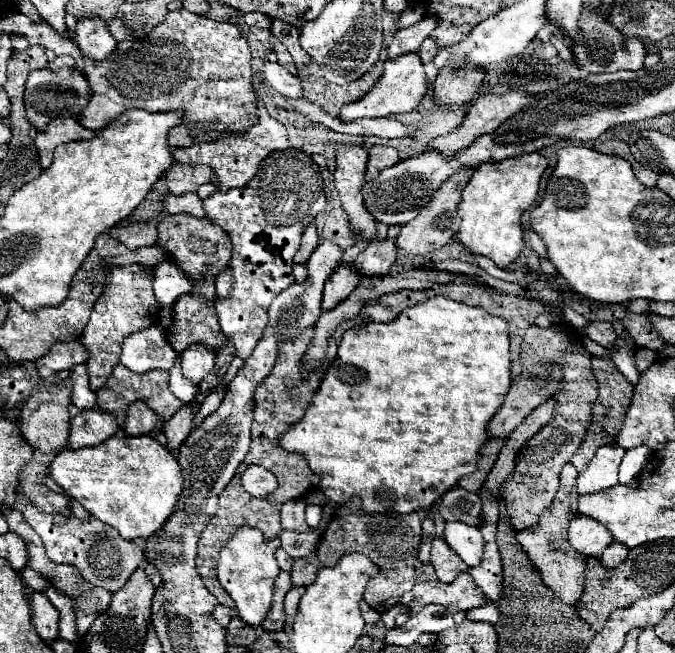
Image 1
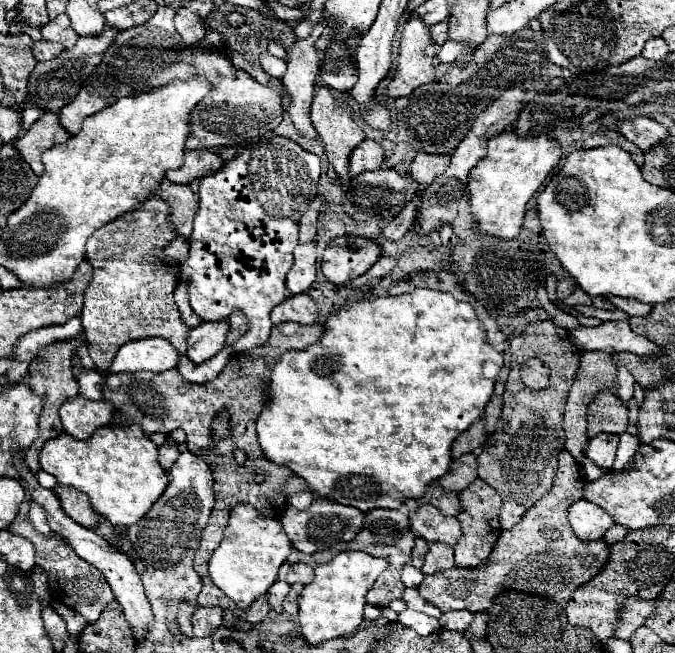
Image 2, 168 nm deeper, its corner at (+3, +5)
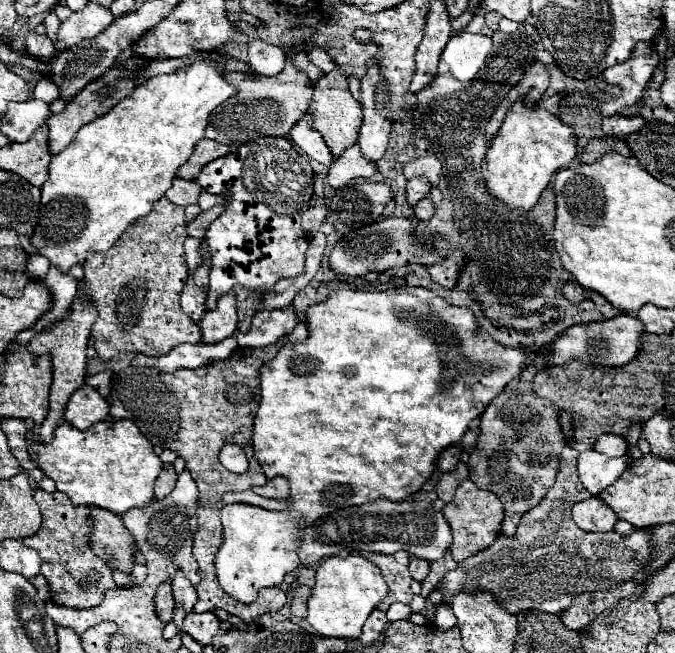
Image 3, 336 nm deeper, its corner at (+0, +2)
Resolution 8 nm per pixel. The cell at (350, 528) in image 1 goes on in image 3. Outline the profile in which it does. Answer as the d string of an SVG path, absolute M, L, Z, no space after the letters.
M397 551L395 555L385 555L385 553L363 553L365 559L373 561L383 577L385 577L385 583L389 587L389 593L385 595L385 599L377 605L377 609L381 611L387 611L391 603L395 601L401 601L401 603L411 603L411 597L413 597L413 591L409 589L411 585L411 573L407 569L409 565L409 553L407 551Z

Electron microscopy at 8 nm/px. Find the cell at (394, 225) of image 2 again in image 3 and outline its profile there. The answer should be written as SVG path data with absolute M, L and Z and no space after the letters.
M425 197L425 201L421 201L413 207L413 217L415 217L415 221L427 221L427 219L431 219L433 211L435 211L435 207L433 207L431 199Z

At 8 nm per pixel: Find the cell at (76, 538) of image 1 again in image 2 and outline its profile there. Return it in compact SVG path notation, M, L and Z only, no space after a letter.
M32 502L32 504L30 504L30 522L32 522L32 526L34 526L36 530L40 530L42 534L46 534L46 536L50 536L50 534L52 534L52 532L50 532L50 526L48 526L48 522L46 522L44 508L42 508L42 506L38 506L36 502Z

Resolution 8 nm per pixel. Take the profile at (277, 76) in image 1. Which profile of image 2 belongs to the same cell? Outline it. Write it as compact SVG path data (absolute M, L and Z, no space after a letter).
M262 52L258 60L260 60L260 66L262 66L262 70L264 70L266 74L270 74L272 78L282 80L282 74L286 72L286 62L284 62L282 58L272 56L270 52Z

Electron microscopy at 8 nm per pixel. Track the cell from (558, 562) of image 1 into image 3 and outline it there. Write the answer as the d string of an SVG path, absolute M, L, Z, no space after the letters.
M565 445L563 453L559 457L559 473L557 473L555 485L547 491L547 495L543 497L543 501L537 507L529 509L521 517L521 523L513 537L499 535L497 541L489 549L475 553L473 557L459 563L457 569L445 573L445 577L439 581L439 587L437 587L443 593L441 603L451 605L451 601L457 593L475 595L477 591L489 591L497 599L497 603L509 613L537 609L537 611L559 615L569 609L571 597L577 597L579 593L587 593L587 591L605 591L621 581L633 579L641 571L641 567L647 563L647 555L649 555L649 545L647 545L649 535L645 529L639 529L639 531L635 529L629 537L623 537L617 531L615 533L585 533L583 529L579 529L573 523L571 507L592 496L581 485L581 481L577 477L577 457L579 457L579 451L575 451L571 445Z

